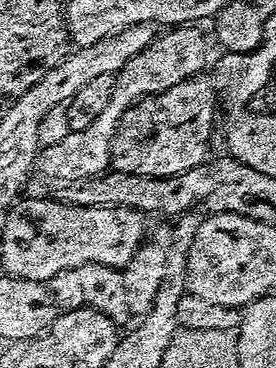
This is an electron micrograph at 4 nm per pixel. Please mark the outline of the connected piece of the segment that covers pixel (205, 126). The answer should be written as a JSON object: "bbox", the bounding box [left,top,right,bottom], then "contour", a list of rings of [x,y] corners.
{"bbox":[111,76,218,176],"contour":[[[197,76],[182,80],[182,84],[174,84],[174,88],[166,88],[166,92],[145,96],[130,107],[118,126],[118,132],[112,137],[111,169],[126,172],[134,176],[174,176],[178,172],[186,172],[209,157],[208,145],[212,142],[212,125],[216,122],[216,106],[218,110],[218,91],[211,77]]]}

